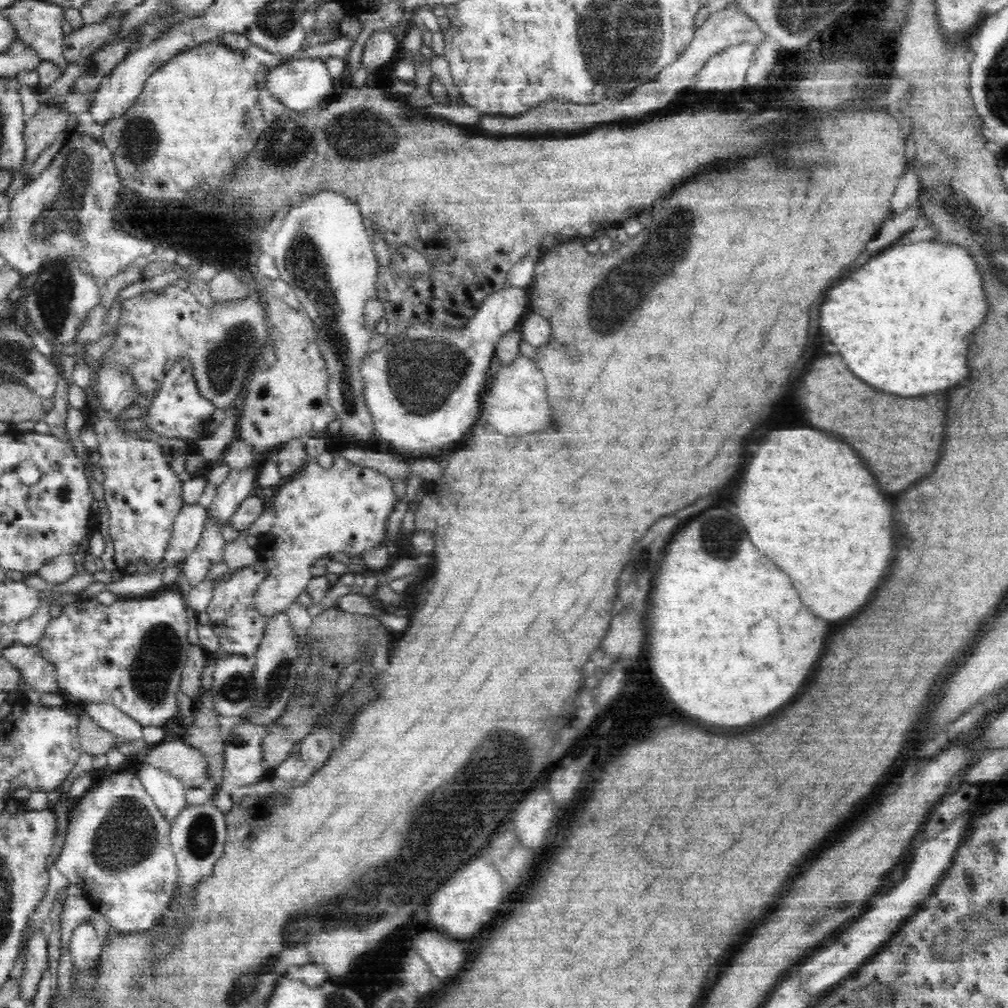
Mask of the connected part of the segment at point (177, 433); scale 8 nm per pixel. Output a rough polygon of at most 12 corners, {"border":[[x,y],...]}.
{"border":[[191,368],[166,374],[132,430],[184,442],[210,437],[211,404]]}

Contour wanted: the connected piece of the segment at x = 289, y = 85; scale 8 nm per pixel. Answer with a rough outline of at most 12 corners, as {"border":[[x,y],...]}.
{"border":[[320,55],[294,57],[268,72],[288,108],[319,109],[342,85]]}

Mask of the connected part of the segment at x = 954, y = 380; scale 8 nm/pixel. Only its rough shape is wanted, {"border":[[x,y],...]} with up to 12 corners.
{"border":[[893,244],[818,326],[856,378],[914,398],[966,376],[982,314],[962,250]]}

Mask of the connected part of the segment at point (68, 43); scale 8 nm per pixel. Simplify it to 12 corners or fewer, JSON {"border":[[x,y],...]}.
{"border":[[117,9],[66,36],[68,62],[122,37],[130,9]]}

